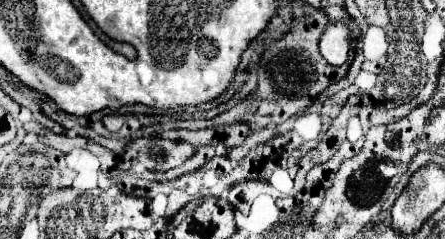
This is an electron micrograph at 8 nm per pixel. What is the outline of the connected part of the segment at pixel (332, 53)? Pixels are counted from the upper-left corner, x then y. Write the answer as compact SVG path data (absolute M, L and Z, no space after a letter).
M328 24L326 32L320 38L320 52L326 58L328 64L340 66L348 60L348 50L350 50L350 30L342 24Z

